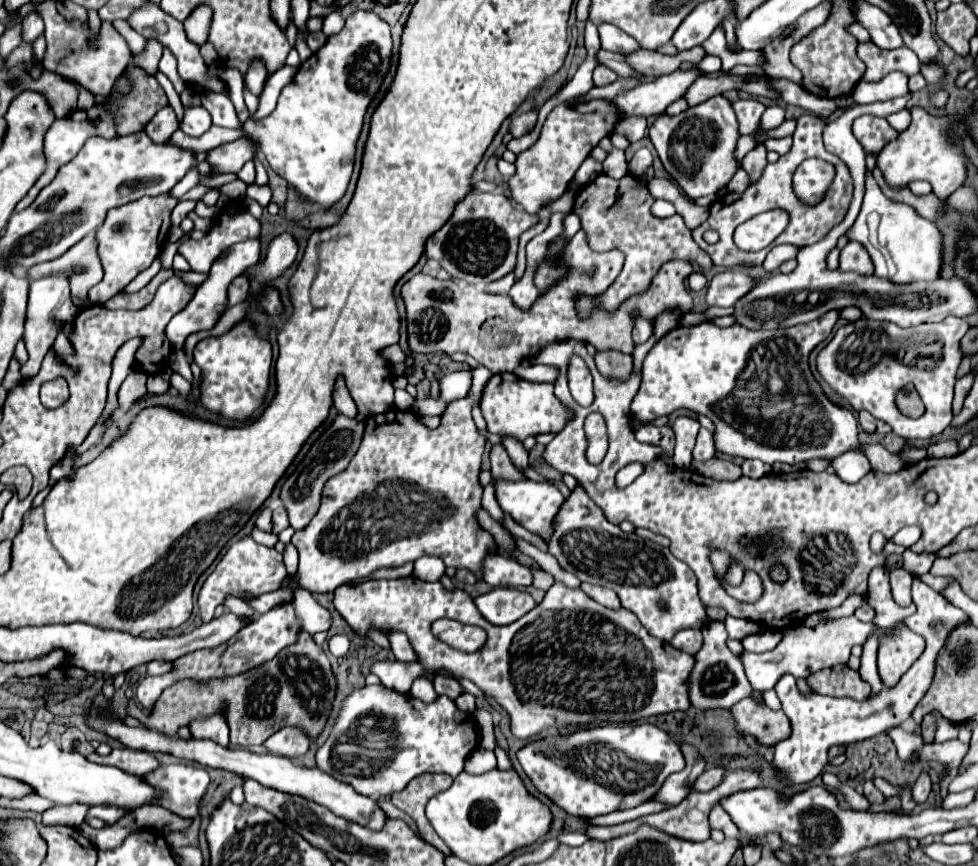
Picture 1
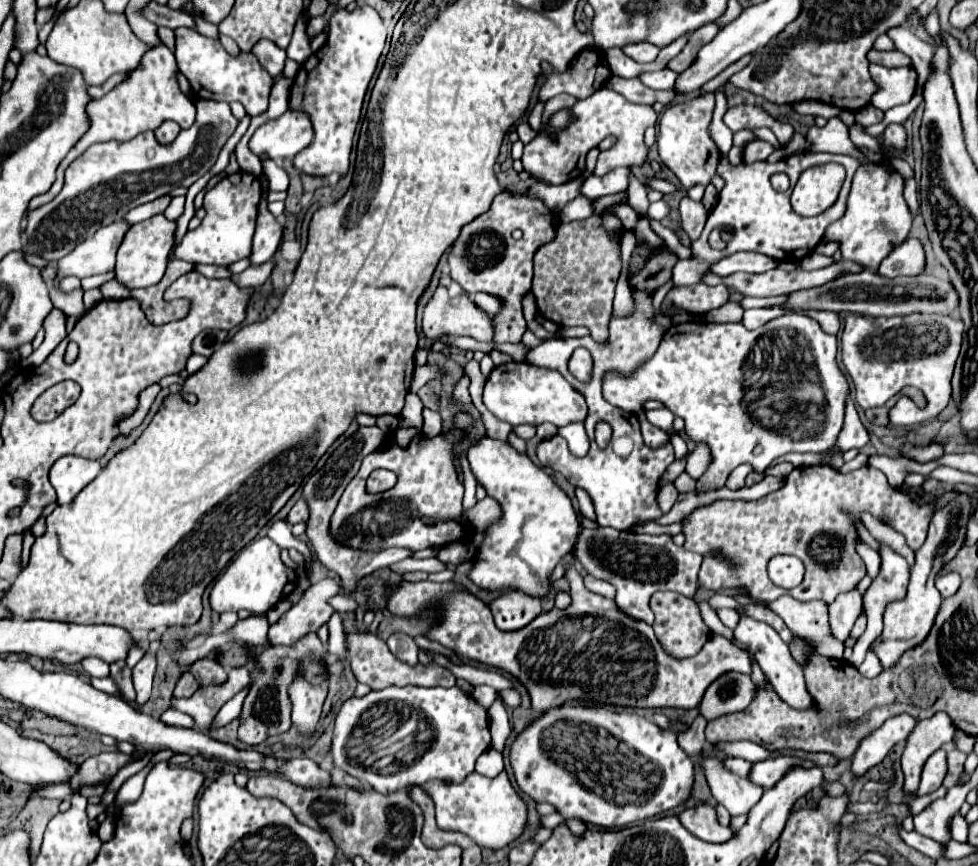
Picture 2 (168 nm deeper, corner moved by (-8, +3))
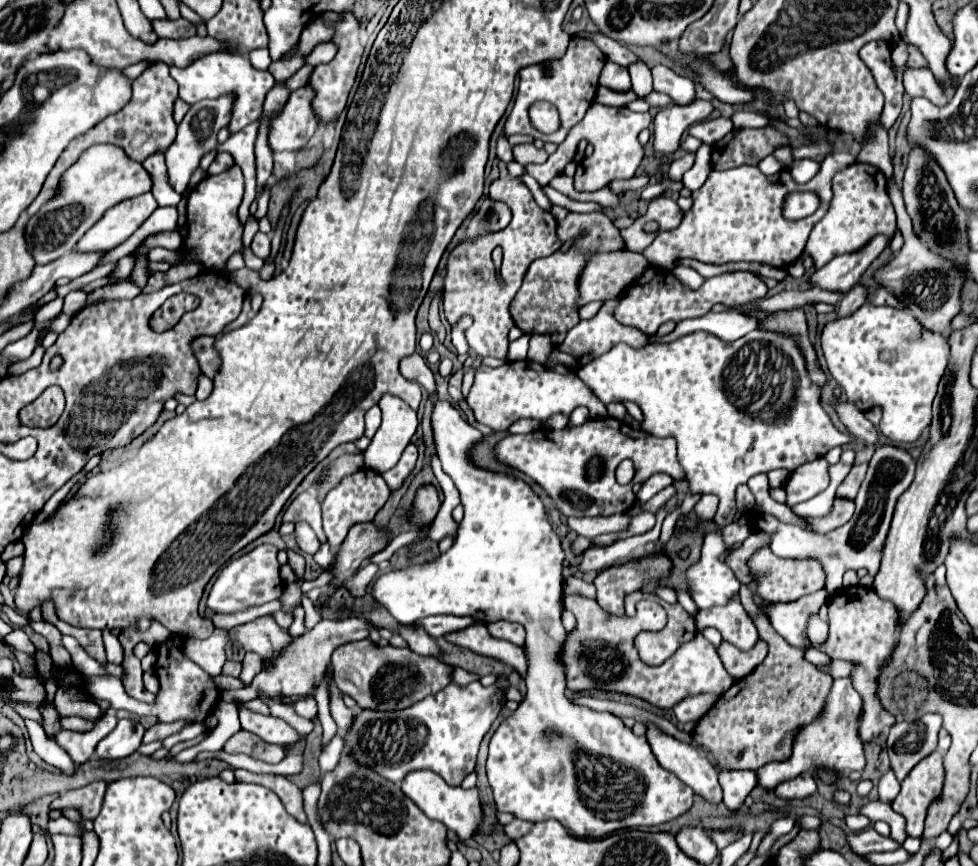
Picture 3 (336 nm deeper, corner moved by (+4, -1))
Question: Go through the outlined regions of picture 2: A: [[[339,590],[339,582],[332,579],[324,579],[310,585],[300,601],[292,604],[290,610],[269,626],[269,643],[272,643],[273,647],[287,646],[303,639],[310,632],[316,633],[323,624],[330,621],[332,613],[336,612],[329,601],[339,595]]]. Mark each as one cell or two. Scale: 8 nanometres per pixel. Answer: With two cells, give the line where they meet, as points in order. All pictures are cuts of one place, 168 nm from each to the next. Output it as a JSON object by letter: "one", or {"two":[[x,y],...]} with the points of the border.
{"A":"one"}

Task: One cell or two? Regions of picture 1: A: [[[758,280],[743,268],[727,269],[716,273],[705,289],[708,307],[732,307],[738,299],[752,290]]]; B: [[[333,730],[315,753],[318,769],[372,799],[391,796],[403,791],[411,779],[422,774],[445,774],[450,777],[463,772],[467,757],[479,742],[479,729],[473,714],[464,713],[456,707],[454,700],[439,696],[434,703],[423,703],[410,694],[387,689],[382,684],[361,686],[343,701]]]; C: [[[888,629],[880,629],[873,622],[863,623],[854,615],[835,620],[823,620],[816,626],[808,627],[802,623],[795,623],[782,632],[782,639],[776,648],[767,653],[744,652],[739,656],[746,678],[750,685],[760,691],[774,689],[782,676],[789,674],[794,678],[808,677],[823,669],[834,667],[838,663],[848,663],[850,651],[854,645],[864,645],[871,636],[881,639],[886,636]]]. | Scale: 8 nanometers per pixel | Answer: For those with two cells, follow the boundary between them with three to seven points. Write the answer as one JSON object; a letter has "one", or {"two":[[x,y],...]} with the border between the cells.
{"A":"one","B":"one","C":"one"}

